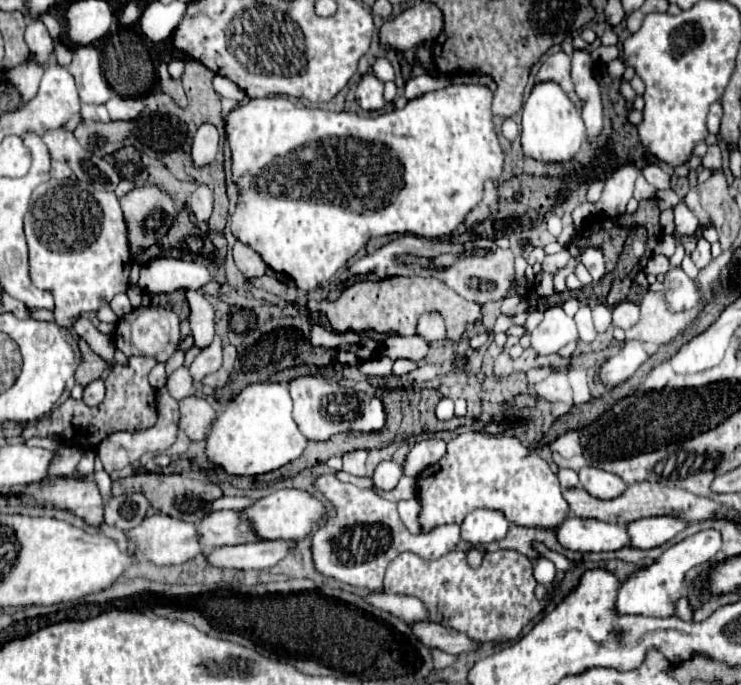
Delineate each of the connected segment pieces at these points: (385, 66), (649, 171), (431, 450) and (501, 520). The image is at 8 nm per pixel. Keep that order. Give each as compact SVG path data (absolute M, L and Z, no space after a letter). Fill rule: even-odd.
M379 59L375 65L373 65L373 75L381 81L381 83L387 83L387 81L393 81L395 79L395 73L393 73L393 67L387 59Z
M649 163L649 167L643 167L643 177L647 183L651 183L655 189L669 189L671 181L667 177L667 171L659 163Z
M425 439L416 443L402 464L404 475L418 477L425 467L437 463L437 459L445 455L445 447L447 443L439 439Z
M475 509L469 513L461 525L461 539L469 541L471 545L491 543L503 539L509 531L511 523L505 519L501 511L493 509Z

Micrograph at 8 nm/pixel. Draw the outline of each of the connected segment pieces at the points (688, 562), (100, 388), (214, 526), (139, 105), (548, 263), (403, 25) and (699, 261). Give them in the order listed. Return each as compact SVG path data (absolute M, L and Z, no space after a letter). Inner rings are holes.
M705 529L699 531L675 545L671 545L661 559L657 559L653 565L643 567L637 571L631 579L623 583L617 595L617 611L621 615L647 615L647 617L669 617L675 615L675 603L685 591L683 577L689 569L703 565L707 561L715 561L715 555L719 553L723 545L721 533L717 529Z
M97 379L97 381L93 381L93 383L89 383L89 385L85 387L83 401L85 401L89 407L99 405L99 403L103 401L103 397L105 397L105 385L103 385L101 379Z
M213 511L201 523L197 523L201 541L205 547L225 547L225 545L241 545L263 541L253 531L249 519L245 519L241 511Z
M117 93L105 103L109 115L113 121L133 121L141 117L143 111L143 101L141 99L125 99L119 97Z
M568 250L565 254L554 254L551 256L546 256L542 263L542 270L544 272L554 274L559 269L564 268L569 262L571 255Z
M419 1L379 29L379 43L393 51L407 51L435 39L443 29L443 13L435 3Z
M699 239L697 241L697 247L695 247L695 251L691 253L691 259L693 259L693 263L699 267L699 269L703 269L709 261L711 261L711 245L709 245L709 241L707 239Z

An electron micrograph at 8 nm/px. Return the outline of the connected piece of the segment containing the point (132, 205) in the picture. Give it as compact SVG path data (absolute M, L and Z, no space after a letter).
M143 185L143 187L135 187L133 191L129 191L121 199L121 209L123 209L127 231L129 231L129 249L131 249L133 259L137 259L137 253L159 243L159 239L169 231L175 219L173 199L155 185Z

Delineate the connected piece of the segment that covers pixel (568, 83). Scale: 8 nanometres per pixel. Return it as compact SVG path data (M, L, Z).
M555 53L555 55L547 57L547 61L541 65L539 73L535 75L535 83L553 81L553 83L561 85L561 89L569 95L573 105L577 109L581 109L581 99L577 99L577 93L573 89L573 81L571 81L569 69L571 69L571 57L565 55L565 53Z

